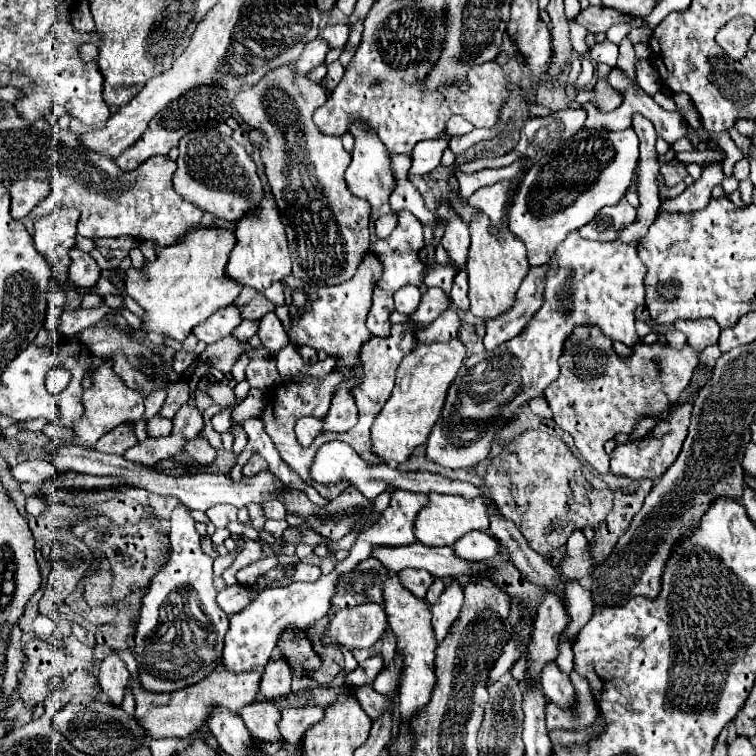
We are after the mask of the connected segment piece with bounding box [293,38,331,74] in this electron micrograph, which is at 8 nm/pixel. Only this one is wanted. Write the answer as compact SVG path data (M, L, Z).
M315 38L315 40L311 40L307 46L305 46L305 50L303 50L303 54L299 56L299 60L295 60L293 62L293 66L299 70L299 72L309 72L309 70L313 70L313 68L317 68L319 64L323 64L325 62L325 56L327 56L327 52L329 52L331 48L329 48L329 44L321 38Z

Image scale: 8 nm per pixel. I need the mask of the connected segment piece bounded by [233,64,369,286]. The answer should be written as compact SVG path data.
M279 66L267 72L255 86L239 92L233 98L233 108L239 118L253 130L261 132L267 140L261 146L261 160L265 164L265 174L273 192L273 198L281 212L281 222L285 222L285 232L289 240L289 254L293 260L293 276L301 278L311 286L341 284L357 272L369 250L369 204L353 196L345 184L345 168L351 162L351 154L345 152L341 138L319 132L313 122L313 112L327 102L327 94L321 84L309 80L305 74L293 70L293 66Z

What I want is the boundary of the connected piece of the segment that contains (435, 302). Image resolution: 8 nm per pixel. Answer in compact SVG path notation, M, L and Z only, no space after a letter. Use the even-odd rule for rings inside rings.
M429 288L421 298L419 308L411 314L411 320L429 320L431 324L449 306L451 306L451 300L441 288Z

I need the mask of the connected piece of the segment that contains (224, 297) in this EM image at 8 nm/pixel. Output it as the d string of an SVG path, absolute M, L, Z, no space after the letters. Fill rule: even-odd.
M193 230L179 244L161 248L155 262L145 260L143 268L129 268L125 272L125 290L145 312L139 326L143 336L129 334L129 338L149 350L165 344L165 338L183 342L193 326L205 322L219 308L229 306L241 292L239 284L233 284L233 280L225 280L223 276L229 252L233 250L233 240L233 230Z

